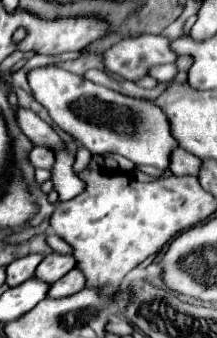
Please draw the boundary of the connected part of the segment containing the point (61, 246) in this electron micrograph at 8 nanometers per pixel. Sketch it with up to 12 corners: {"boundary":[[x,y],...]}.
{"boundary":[[48,228],[46,242],[60,254],[74,254],[74,248]]}

